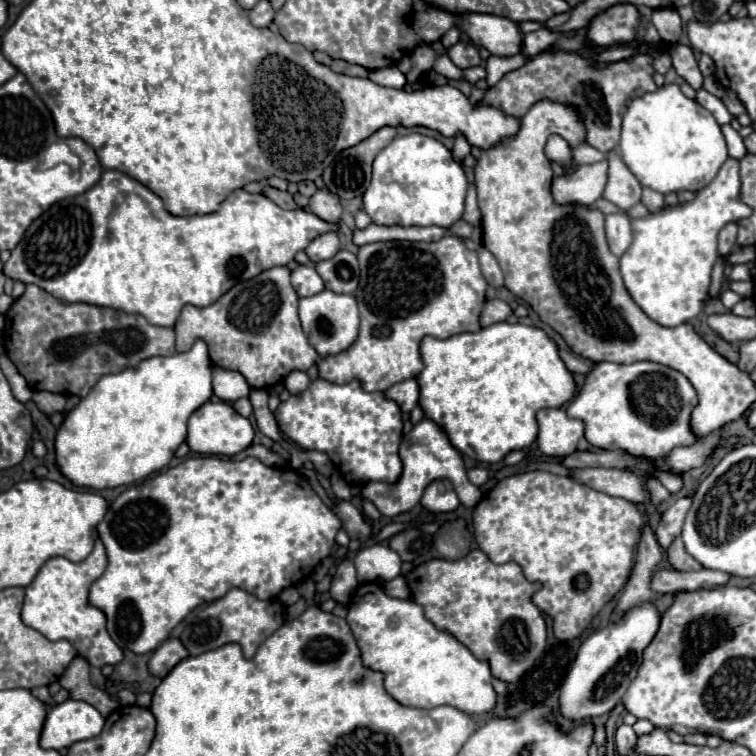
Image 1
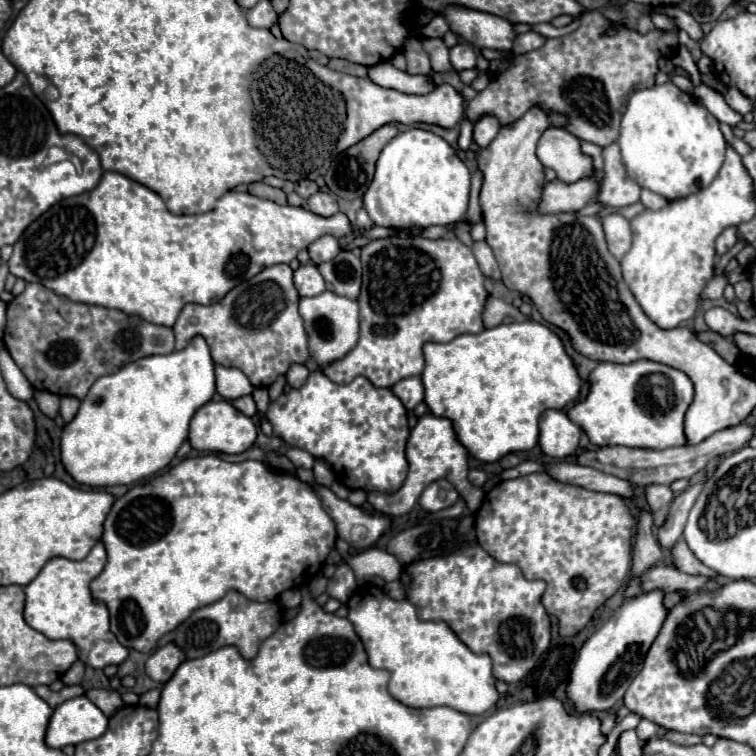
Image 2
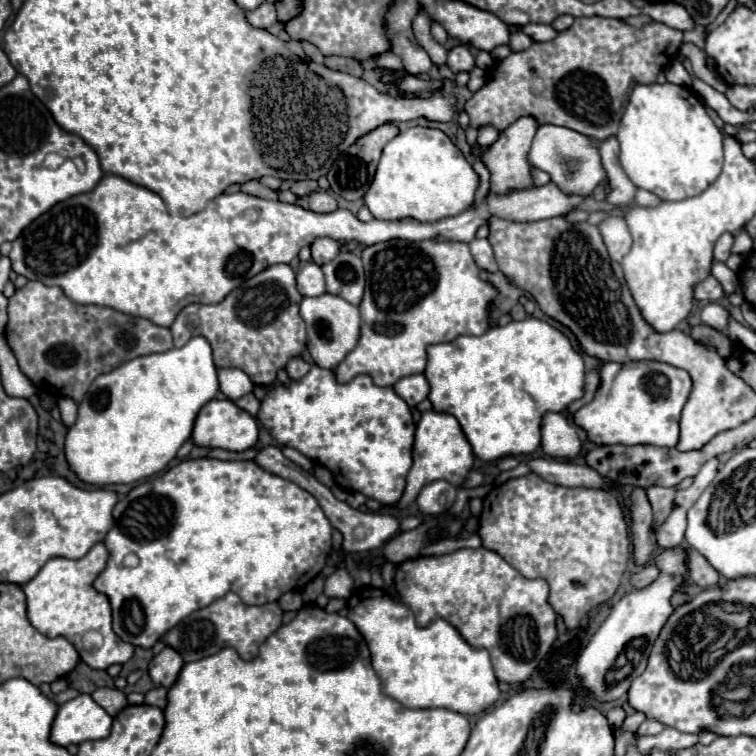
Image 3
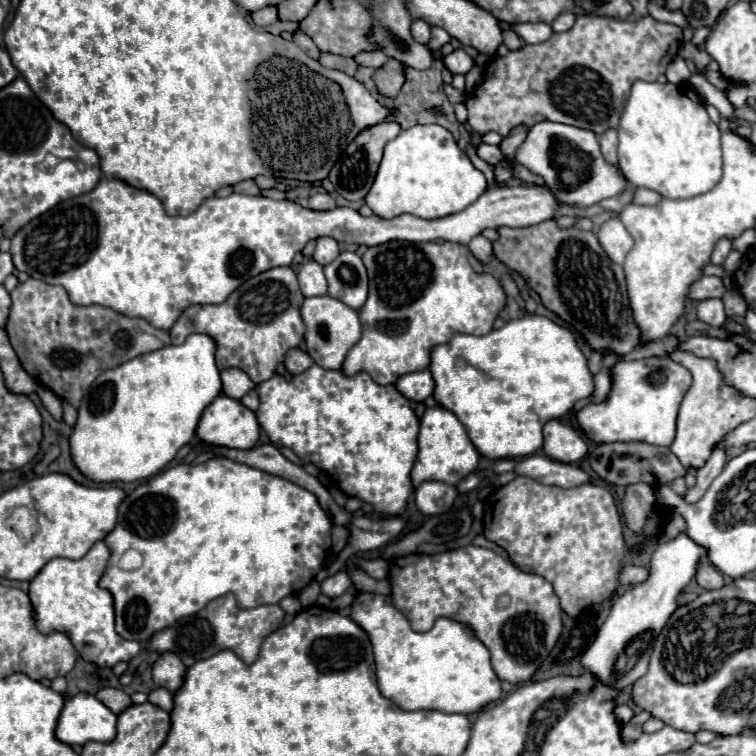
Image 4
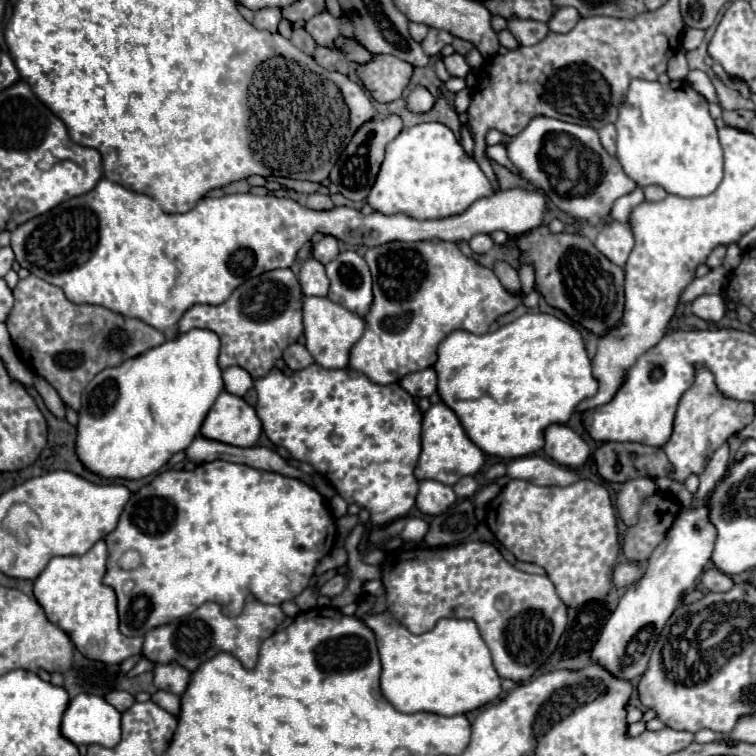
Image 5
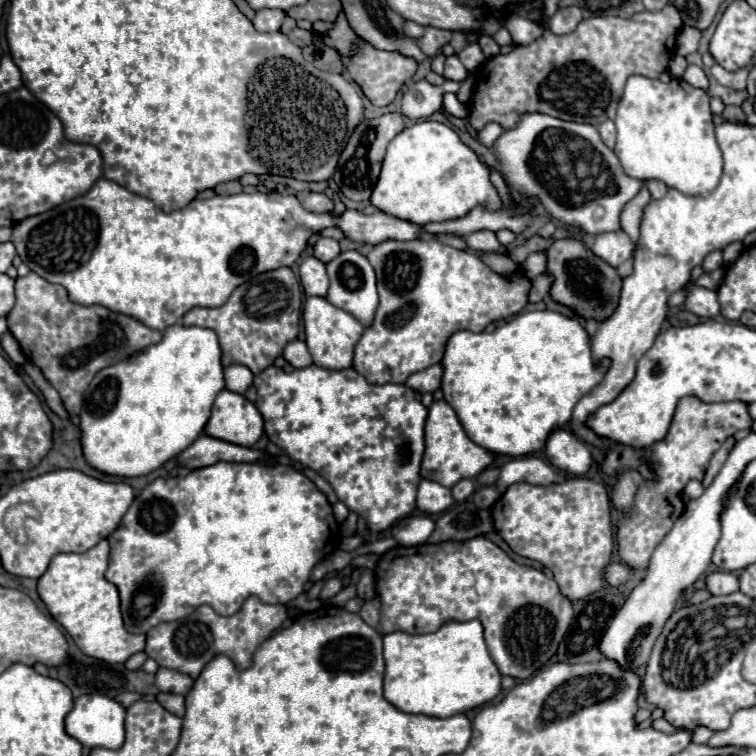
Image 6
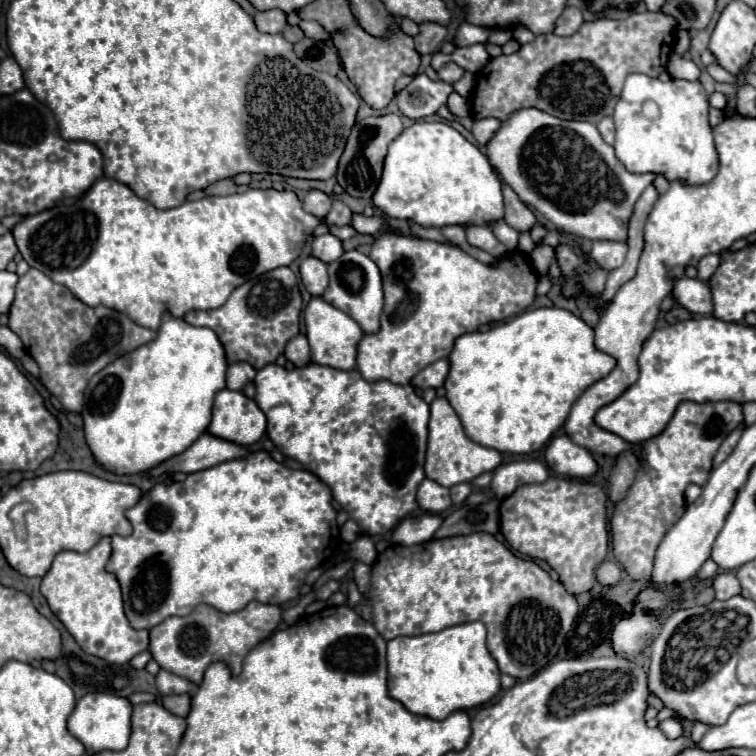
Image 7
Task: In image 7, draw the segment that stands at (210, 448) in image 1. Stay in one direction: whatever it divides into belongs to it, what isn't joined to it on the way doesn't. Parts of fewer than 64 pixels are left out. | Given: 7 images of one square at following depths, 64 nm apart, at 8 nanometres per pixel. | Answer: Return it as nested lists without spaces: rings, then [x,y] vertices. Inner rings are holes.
[[[224,388],[216,394],[208,432],[234,444],[250,446],[266,432],[266,416],[252,398]]]

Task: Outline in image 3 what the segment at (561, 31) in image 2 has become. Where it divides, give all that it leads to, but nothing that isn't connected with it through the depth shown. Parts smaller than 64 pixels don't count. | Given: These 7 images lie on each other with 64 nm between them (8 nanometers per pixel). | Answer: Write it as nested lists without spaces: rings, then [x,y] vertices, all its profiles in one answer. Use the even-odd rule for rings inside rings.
[[[526,24],[526,26],[522,26],[522,32],[526,36],[530,36],[534,42],[548,42],[548,40],[552,40],[558,34],[548,24]]]

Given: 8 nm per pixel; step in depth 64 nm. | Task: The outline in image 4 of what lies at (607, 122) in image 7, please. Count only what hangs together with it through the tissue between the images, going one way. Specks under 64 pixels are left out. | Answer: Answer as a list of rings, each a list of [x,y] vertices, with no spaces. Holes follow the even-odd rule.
[[[614,128],[606,130],[604,134],[600,134],[600,148],[604,152],[604,158],[608,162],[612,162],[612,164],[618,162],[618,158],[616,158],[616,146],[618,146],[618,138],[616,138],[616,130]]]

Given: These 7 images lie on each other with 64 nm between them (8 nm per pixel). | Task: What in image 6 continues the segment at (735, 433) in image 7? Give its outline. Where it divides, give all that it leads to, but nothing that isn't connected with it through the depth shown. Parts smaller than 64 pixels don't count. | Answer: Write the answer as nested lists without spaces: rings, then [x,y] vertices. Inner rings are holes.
[[[728,438],[728,440],[722,444],[722,448],[712,456],[710,466],[708,466],[708,470],[706,470],[706,476],[704,476],[704,482],[702,482],[704,486],[712,484],[712,476],[716,476],[716,472],[720,472],[722,464],[724,464],[724,460],[728,458],[728,454],[730,454],[730,450],[732,450],[734,444],[736,444],[736,440],[734,440],[734,438]]]

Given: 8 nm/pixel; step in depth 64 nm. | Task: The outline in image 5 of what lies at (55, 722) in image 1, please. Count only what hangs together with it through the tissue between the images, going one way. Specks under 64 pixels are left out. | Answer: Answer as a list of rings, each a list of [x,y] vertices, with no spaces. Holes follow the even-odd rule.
[[[80,694],[70,700],[62,720],[62,734],[74,744],[100,744],[114,748],[120,742],[122,714],[102,696]]]

